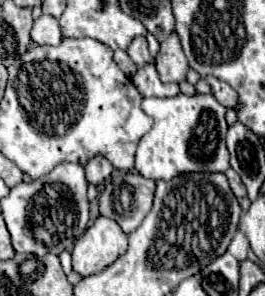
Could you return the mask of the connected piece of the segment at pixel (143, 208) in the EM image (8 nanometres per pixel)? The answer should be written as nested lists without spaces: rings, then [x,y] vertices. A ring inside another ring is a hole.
[[[122,174],[110,180],[110,186],[100,194],[100,214],[112,218],[120,228],[134,232],[152,208],[156,182],[140,174]]]

